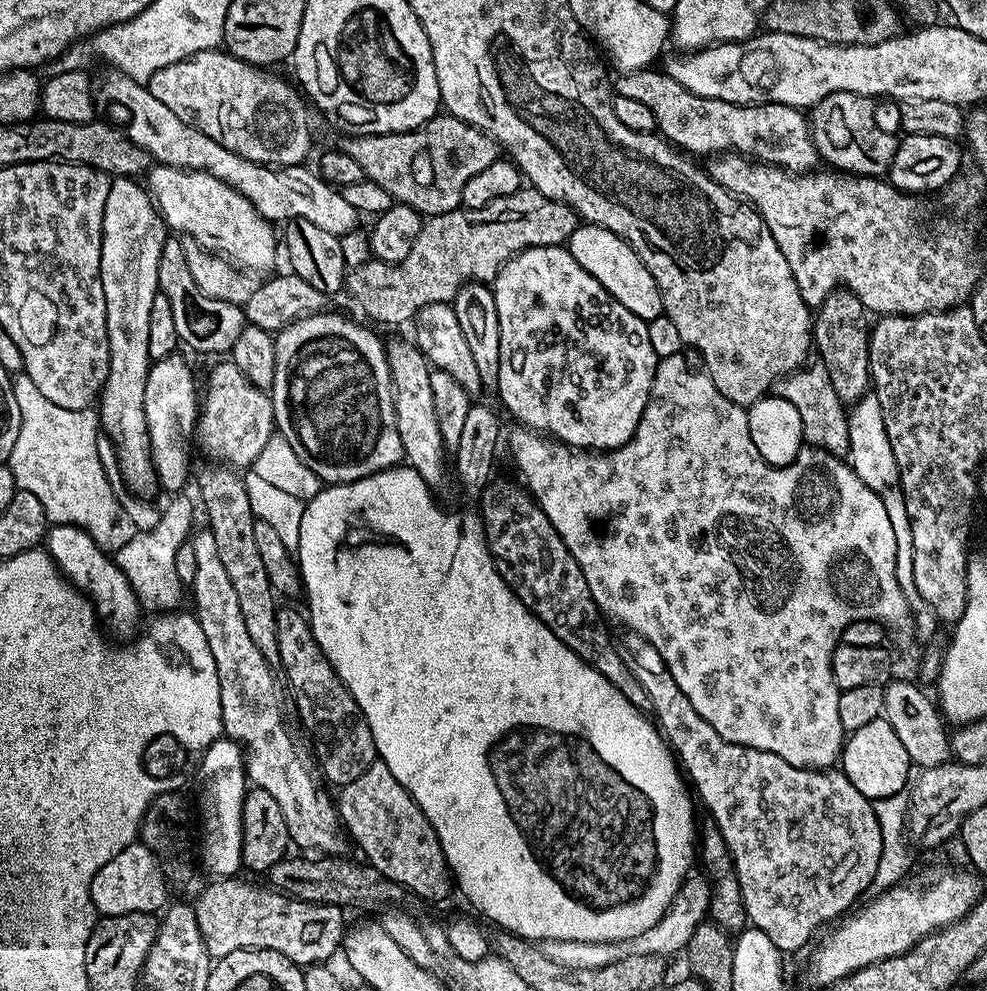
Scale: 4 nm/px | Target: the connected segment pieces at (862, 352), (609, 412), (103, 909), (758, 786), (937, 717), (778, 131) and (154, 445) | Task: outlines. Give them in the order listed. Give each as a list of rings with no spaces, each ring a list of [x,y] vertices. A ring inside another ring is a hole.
[[[843,286],[836,288],[829,296],[821,302],[819,308],[814,312],[814,352],[819,363],[826,366],[826,374],[830,374],[830,386],[834,386],[834,394],[838,396],[841,403],[851,406],[863,398],[870,388],[870,373],[868,363],[868,338],[870,335],[870,313],[864,304],[857,298],[849,288]]]
[[[542,246],[541,248],[527,248],[517,256],[512,256],[500,267],[500,273],[496,275],[491,285],[494,298],[494,306],[497,307],[498,326],[500,327],[500,356],[501,366],[498,368],[498,400],[504,403],[504,408],[529,430],[535,430],[541,434],[547,433],[562,444],[568,445],[573,450],[591,450],[595,453],[610,452],[614,448],[621,448],[638,430],[638,422],[642,418],[642,410],[646,410],[648,395],[654,382],[658,358],[654,354],[654,346],[650,346],[650,334],[645,320],[638,318],[626,306],[622,306],[604,289],[594,277],[586,274],[578,262],[564,246]]]
[[[133,842],[126,846],[90,882],[92,905],[101,917],[121,916],[135,912],[159,913],[169,903],[170,885],[164,879],[164,870],[153,852],[144,844]]]
[[[628,634],[625,637],[620,656],[642,684],[642,690],[650,694],[650,712],[655,723],[686,773],[699,803],[701,800],[708,807],[711,823],[722,834],[728,853],[732,855],[748,924],[762,930],[782,954],[798,951],[811,938],[812,932],[843,917],[853,907],[851,904],[872,888],[878,858],[882,858],[882,830],[872,809],[873,801],[858,794],[843,771],[799,768],[773,752],[726,742],[680,693],[678,682],[674,682],[670,670],[662,662],[662,654],[641,636]]]
[[[889,679],[883,685],[884,715],[882,719],[890,722],[894,734],[902,741],[902,747],[917,769],[933,768],[949,763],[951,759],[951,739],[940,710],[935,701],[927,696],[919,683],[908,680]]]
[[[649,66],[636,72],[620,72],[617,80],[616,77],[614,80],[614,92],[622,98],[635,98],[638,102],[642,102],[642,106],[650,106],[650,114],[654,114],[659,135],[677,149],[693,157],[704,156],[703,158],[711,157],[713,154],[739,152],[749,160],[762,164],[775,164],[777,168],[785,168],[787,172],[797,174],[811,173],[817,167],[815,164],[818,164],[818,153],[812,141],[810,120],[801,109],[781,104],[742,105],[722,102],[718,98],[702,98],[686,90],[682,82],[674,82],[674,78],[670,78],[667,72],[663,70],[655,72],[654,69],[655,67]]]
[[[173,354],[153,363],[146,378],[146,430],[150,434],[150,450],[156,471],[156,482],[168,494],[179,494],[185,491],[184,483],[189,483],[188,467],[192,464],[192,448],[194,452],[194,433],[198,419],[198,388],[196,392],[196,376],[192,368],[180,357]]]

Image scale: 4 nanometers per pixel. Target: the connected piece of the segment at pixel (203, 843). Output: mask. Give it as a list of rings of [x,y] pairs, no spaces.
[[[221,738],[216,740],[210,745],[207,745],[203,749],[204,757],[200,760],[200,769],[197,770],[196,776],[200,779],[200,816],[198,812],[198,824],[200,820],[200,844],[198,840],[198,860],[204,863],[204,868],[209,872],[209,877],[212,878],[232,878],[237,875],[236,871],[241,871],[244,859],[242,858],[242,848],[241,844],[244,841],[244,831],[242,830],[242,814],[244,813],[244,798],[248,795],[248,790],[250,787],[250,781],[246,775],[246,769],[244,766],[244,749],[240,747],[239,744],[234,740],[229,740],[227,738]]]

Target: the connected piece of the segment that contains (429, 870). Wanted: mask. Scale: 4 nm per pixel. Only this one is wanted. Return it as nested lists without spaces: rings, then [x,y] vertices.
[[[377,758],[367,770],[358,774],[354,782],[339,789],[338,811],[340,823],[347,835],[356,839],[364,851],[363,859],[380,871],[385,880],[393,880],[420,897],[421,901],[444,900],[454,888],[454,877],[449,869],[438,834],[422,814],[418,802],[390,774],[390,766]]]

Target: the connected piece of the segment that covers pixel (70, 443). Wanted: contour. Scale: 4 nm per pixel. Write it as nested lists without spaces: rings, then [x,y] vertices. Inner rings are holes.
[[[23,372],[12,376],[14,399],[18,401],[20,415],[20,429],[18,442],[14,442],[14,450],[6,461],[8,469],[14,474],[17,489],[34,494],[38,502],[42,502],[42,510],[46,510],[49,525],[73,524],[78,526],[94,538],[98,547],[109,554],[115,554],[136,536],[137,530],[131,524],[130,518],[123,512],[115,490],[107,480],[102,461],[98,456],[98,438],[102,435],[100,418],[95,407],[83,408],[75,412],[66,410],[66,406],[58,406],[30,382],[30,378]]]

